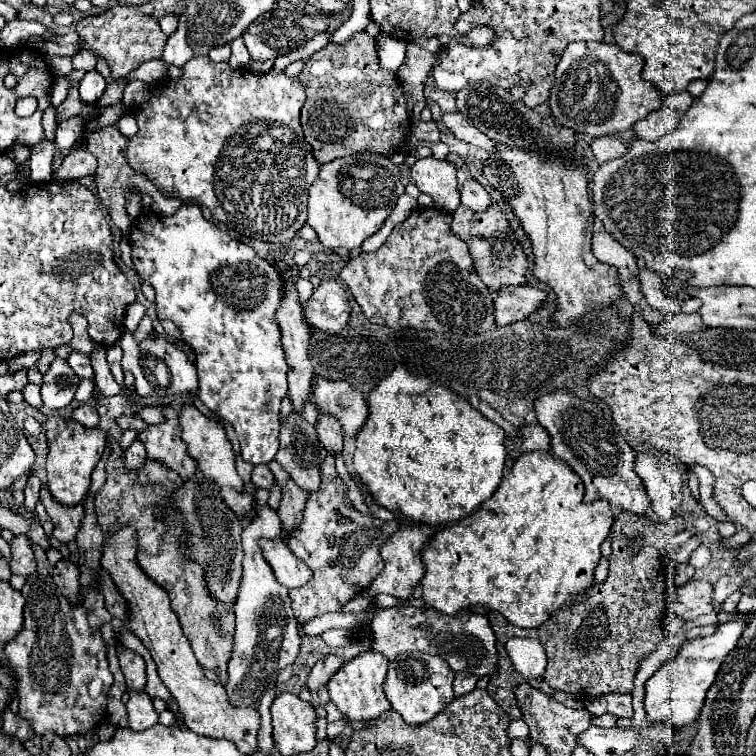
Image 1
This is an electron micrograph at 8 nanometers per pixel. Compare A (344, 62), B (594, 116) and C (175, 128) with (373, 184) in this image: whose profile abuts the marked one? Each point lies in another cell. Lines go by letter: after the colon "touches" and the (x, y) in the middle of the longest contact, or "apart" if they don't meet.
A: touches (356, 153)
B: apart
C: touches (307, 193)

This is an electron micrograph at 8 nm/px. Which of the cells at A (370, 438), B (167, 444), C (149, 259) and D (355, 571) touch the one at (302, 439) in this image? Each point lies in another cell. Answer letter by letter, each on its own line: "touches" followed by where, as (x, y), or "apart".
A: apart
B: apart
C: touches (278, 441)
D: touches (320, 475)

